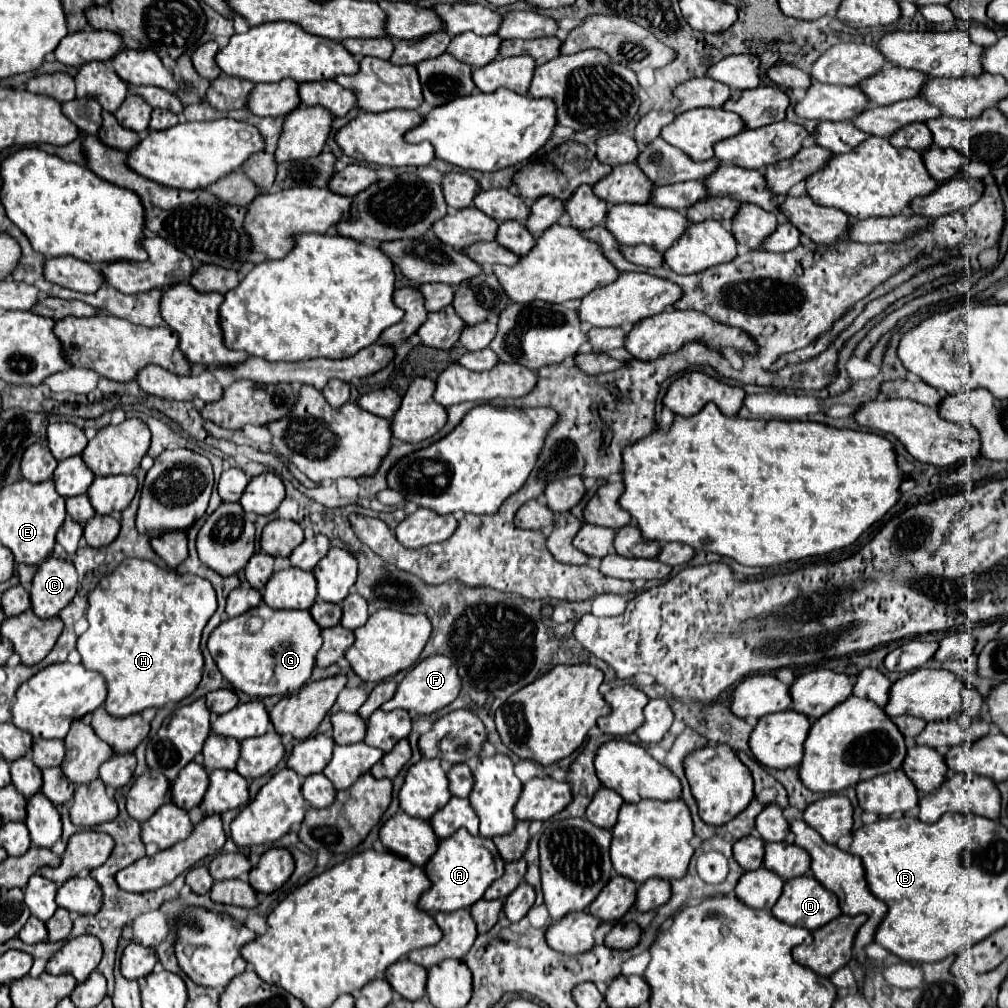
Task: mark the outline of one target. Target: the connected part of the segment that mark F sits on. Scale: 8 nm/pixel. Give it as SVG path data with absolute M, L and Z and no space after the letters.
M431 655L431 657L421 659L405 675L405 679L397 685L395 697L391 697L391 701L385 701L381 705L381 709L383 711L405 709L405 711L415 711L419 715L431 715L431 713L443 709L445 705L449 705L451 701L455 701L459 691L461 691L461 677L457 675L455 665L445 655Z

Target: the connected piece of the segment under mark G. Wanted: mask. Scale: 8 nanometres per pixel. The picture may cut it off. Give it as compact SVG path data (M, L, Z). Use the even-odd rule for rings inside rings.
M261 603L255 609L225 619L219 625L207 643L221 675L239 691L251 697L269 697L269 695L291 695L301 689L315 665L315 655L321 649L321 627L313 621L309 611L285 611L271 609ZM249 617L261 617L263 627L257 633L249 633L245 623Z

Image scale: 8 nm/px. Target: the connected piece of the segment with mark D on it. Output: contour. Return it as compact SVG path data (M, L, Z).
M795 877L785 881L783 895L771 909L773 917L815 931L841 915L835 893L827 891L815 877Z

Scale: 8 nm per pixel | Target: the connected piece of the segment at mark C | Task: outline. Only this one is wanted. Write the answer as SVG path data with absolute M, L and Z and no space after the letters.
M45 559L31 583L31 609L39 619L55 617L77 593L75 567L65 559Z

